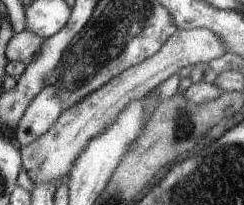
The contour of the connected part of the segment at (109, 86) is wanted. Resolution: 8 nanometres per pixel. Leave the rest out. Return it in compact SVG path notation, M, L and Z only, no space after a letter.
M205 28L176 30L152 56L145 58L141 63L125 68L107 83L95 88L90 94L64 109L46 132L35 138L35 141L21 145L23 167L30 180L33 183L37 182L38 185L60 184L59 178L67 174L73 160L86 143L96 135L102 134L127 104L150 93L160 82L183 66L195 65L199 62L208 63L212 58L218 58L224 53L222 41L211 30Z

